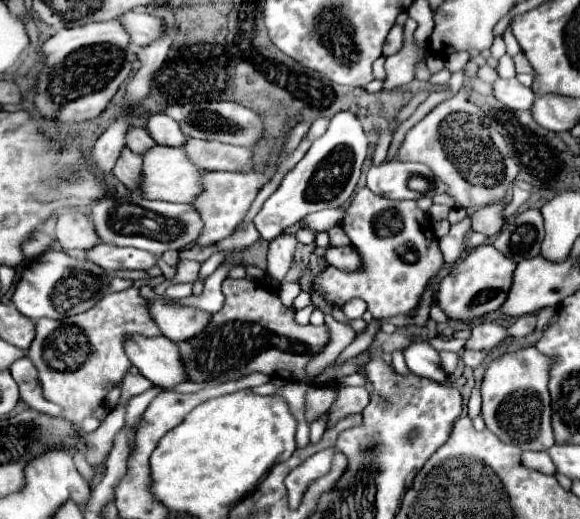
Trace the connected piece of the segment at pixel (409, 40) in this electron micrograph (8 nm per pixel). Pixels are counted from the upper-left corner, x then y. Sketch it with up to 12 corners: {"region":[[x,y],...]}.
{"region":[[416,21],[404,23],[402,49],[386,59],[386,85],[410,83],[426,49],[414,41]]}

